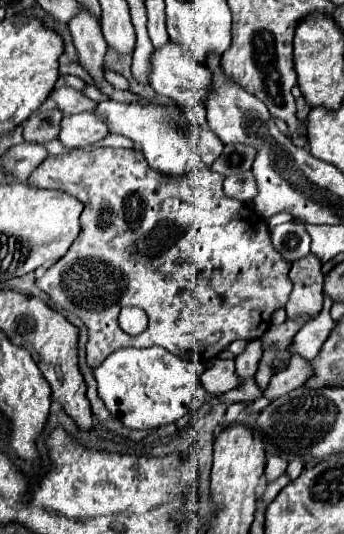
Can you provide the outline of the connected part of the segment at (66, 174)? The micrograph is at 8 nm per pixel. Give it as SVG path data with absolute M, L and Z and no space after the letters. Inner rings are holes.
M93 148L93 150L73 150L69 154L63 156L49 156L31 176L29 176L29 184L37 186L37 188L57 188L63 190L67 194L73 194L77 200L81 200L85 204L85 210L81 214L81 226L83 232L81 236L75 240L75 244L69 248L69 252L57 262L53 264L47 274L43 278L37 280L37 286L47 292L51 296L51 300L61 306L67 312L77 314L87 330L89 330L89 342L87 342L87 364L91 368L97 368L113 350L123 348L123 346L135 346L135 348L147 348L147 346L161 346L169 352L173 352L175 356L183 358L183 360L193 360L197 364L205 364L207 360L213 360L221 350L225 350L231 342L235 340L249 340L249 338L261 338L267 328L271 326L271 316L277 308L283 308L289 292L291 292L291 284L289 284L289 268L291 262L285 260L271 244L271 236L269 236L269 226L263 220L263 216L257 216L257 212L233 198L227 198L223 192L223 180L225 176L209 170L209 168L201 168L191 172L189 176L161 176L161 172L153 172L143 156L141 150L125 150L125 148ZM123 306L141 306L147 312L149 318L149 326L143 334L139 334L137 338L131 338L129 334L125 334L119 324L117 324L117 316L119 310Z

